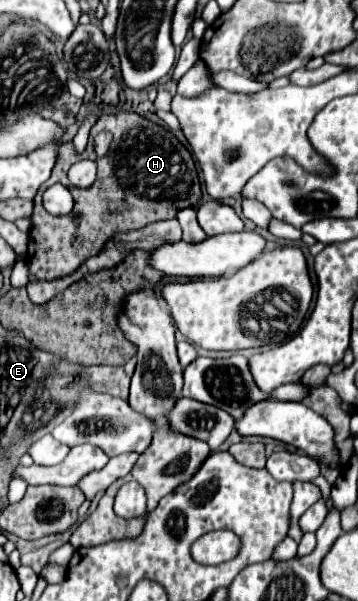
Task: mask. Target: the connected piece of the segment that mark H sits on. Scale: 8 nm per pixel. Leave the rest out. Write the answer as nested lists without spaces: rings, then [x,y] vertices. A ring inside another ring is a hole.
[[[120,112],[120,114],[100,116],[100,120],[90,130],[90,142],[88,142],[88,148],[84,154],[76,154],[74,148],[60,148],[52,176],[48,178],[48,186],[52,186],[56,182],[64,184],[72,192],[72,196],[76,200],[76,206],[74,206],[76,212],[72,212],[68,216],[60,216],[60,218],[50,216],[50,214],[46,214],[46,210],[42,206],[44,192],[40,190],[36,194],[34,214],[32,214],[32,230],[30,230],[30,242],[28,242],[28,266],[30,266],[30,280],[32,282],[34,280],[56,280],[56,278],[68,276],[70,272],[76,272],[88,258],[100,254],[106,248],[106,242],[110,242],[116,234],[138,230],[138,228],[144,228],[146,224],[158,222],[158,220],[176,218],[176,214],[182,208],[194,208],[202,200],[198,172],[196,172],[192,154],[186,150],[186,146],[170,130],[138,116],[136,112]],[[102,130],[112,132],[112,144],[110,144],[108,154],[104,158],[96,160],[92,142],[96,138],[96,134]],[[82,158],[92,158],[98,162],[98,178],[96,178],[94,186],[90,186],[86,190],[72,186],[66,176],[68,168]]]

